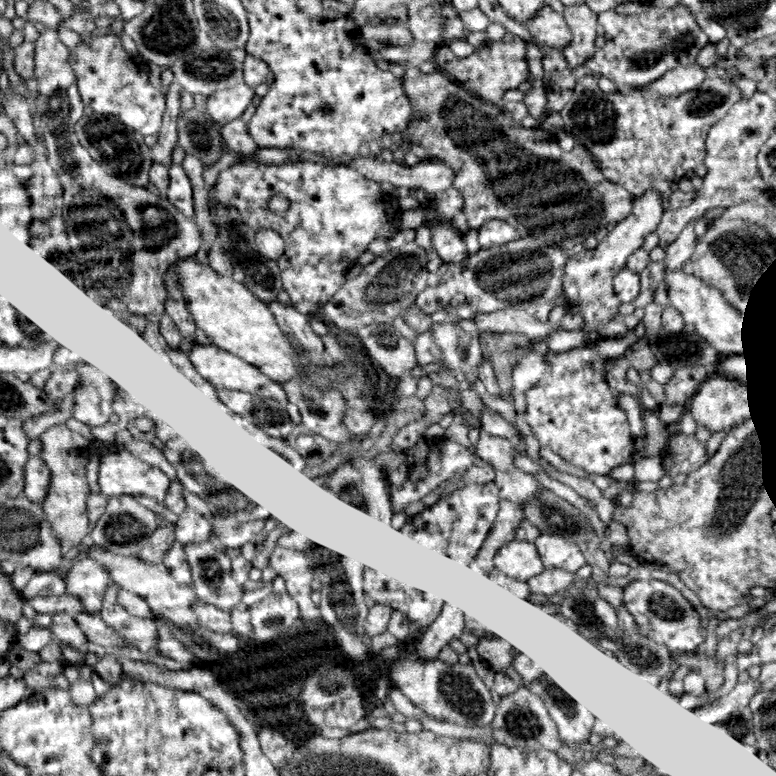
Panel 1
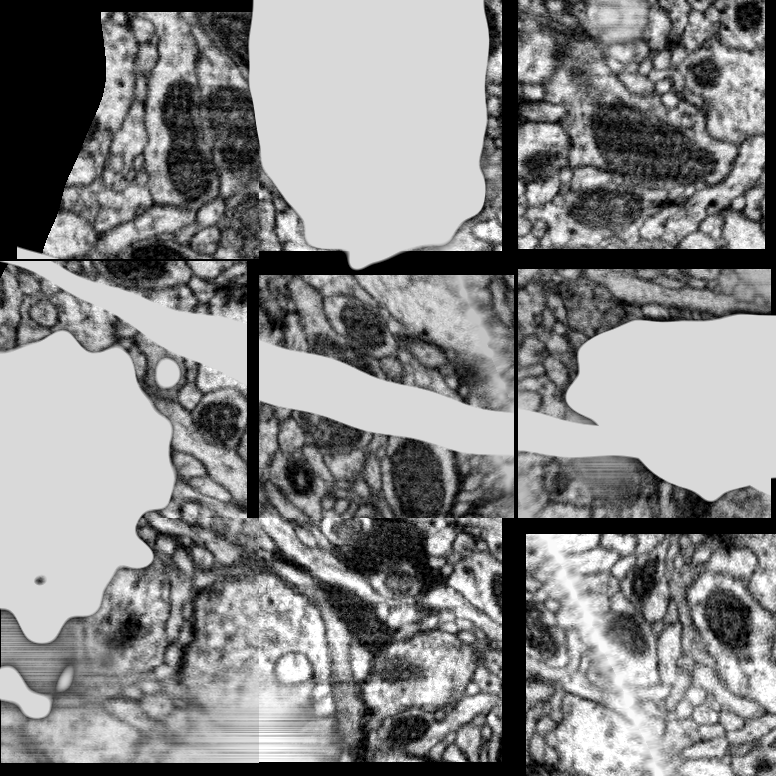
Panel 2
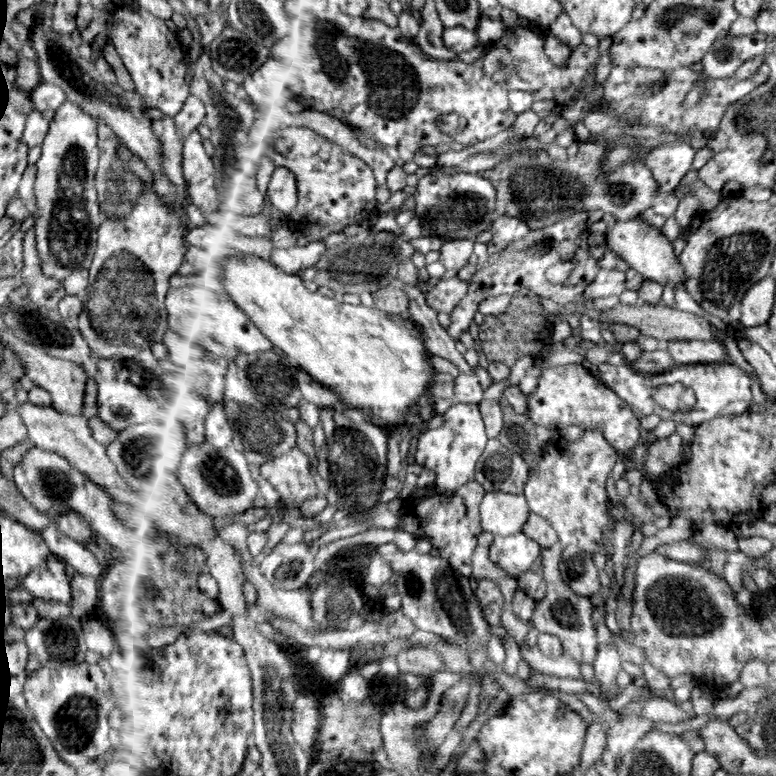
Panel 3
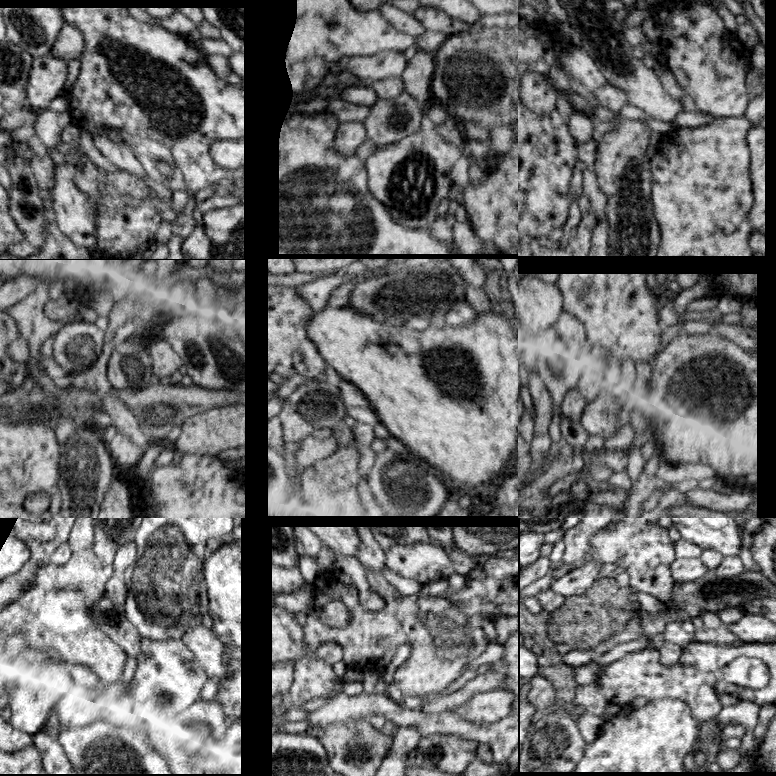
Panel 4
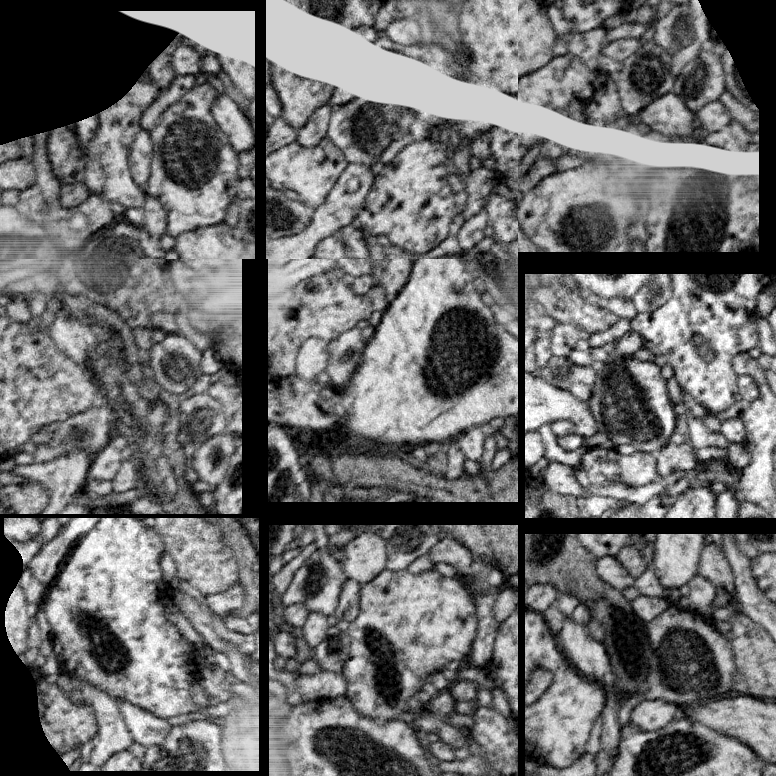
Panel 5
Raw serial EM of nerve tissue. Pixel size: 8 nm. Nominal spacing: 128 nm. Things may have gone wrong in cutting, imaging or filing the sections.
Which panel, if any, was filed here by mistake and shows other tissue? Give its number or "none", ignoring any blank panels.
none

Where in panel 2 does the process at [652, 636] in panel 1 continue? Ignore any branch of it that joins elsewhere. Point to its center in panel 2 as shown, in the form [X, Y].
[741, 639]

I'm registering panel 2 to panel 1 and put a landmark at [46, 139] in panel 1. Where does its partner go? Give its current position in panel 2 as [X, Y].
[187, 36]

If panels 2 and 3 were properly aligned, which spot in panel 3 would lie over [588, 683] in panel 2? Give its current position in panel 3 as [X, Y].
[528, 672]

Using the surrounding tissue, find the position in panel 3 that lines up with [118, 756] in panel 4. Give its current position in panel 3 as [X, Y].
[57, 468]

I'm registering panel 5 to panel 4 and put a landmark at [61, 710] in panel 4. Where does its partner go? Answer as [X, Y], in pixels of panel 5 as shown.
[210, 91]

